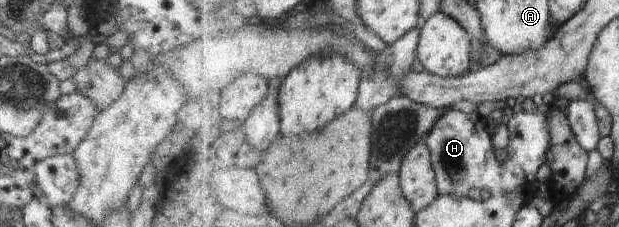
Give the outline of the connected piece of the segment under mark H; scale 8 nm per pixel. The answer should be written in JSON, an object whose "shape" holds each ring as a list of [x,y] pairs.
{"shape":[[[459,108],[446,110],[441,121],[433,128],[427,144],[432,150],[441,195],[471,198],[474,188],[490,191],[501,175],[501,163],[496,154],[495,136],[489,134],[485,117],[478,110],[463,112]]]}

